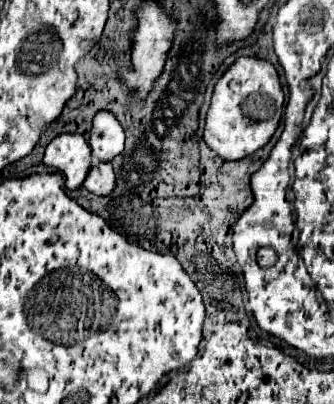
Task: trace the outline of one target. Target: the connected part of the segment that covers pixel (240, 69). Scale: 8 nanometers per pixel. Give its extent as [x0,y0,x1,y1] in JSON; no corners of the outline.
[203,56,281,160]

